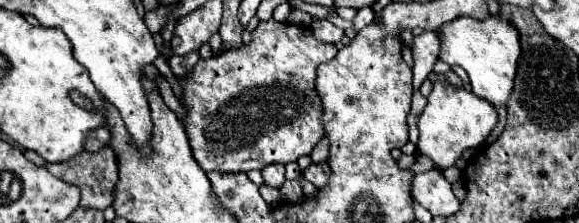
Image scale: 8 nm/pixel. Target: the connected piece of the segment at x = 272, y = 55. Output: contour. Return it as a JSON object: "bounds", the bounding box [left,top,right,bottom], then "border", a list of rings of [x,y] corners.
{"bounds":[183,19,337,173],"border":[[[271,19],[271,21],[261,21],[259,27],[253,31],[251,43],[239,47],[239,51],[229,49],[229,51],[223,51],[219,57],[199,61],[197,67],[193,67],[191,75],[183,81],[185,105],[189,107],[187,119],[185,119],[185,131],[187,131],[187,137],[189,137],[189,145],[193,149],[193,157],[199,163],[199,167],[205,173],[211,173],[211,171],[217,171],[217,173],[239,173],[239,171],[243,171],[243,173],[247,173],[251,169],[245,169],[245,167],[261,167],[263,169],[265,165],[271,165],[271,163],[283,163],[285,165],[285,163],[297,161],[303,155],[309,155],[313,151],[313,147],[319,143],[319,139],[323,139],[323,135],[325,135],[325,127],[323,127],[323,121],[321,121],[323,105],[321,105],[321,97],[315,93],[317,67],[325,61],[331,61],[335,55],[337,55],[335,45],[317,41],[309,27],[297,27],[297,25],[291,25],[291,23],[279,23],[279,21]]]}

